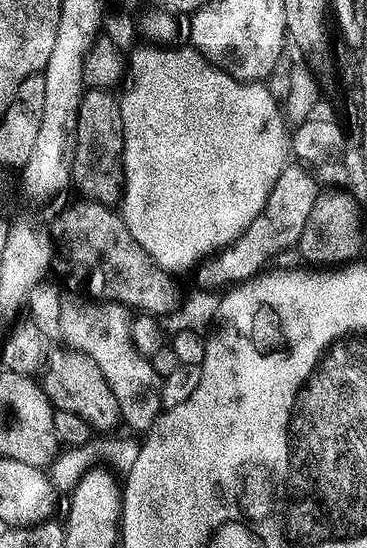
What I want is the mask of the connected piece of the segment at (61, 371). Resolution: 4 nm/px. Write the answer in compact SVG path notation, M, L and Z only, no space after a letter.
M63 348L47 355L42 366L42 385L46 396L52 401L56 410L76 413L82 420L89 423L96 432L112 432L121 425L120 405L118 396L110 392L110 384L106 384L106 376L102 376L102 368L90 356L80 350Z

